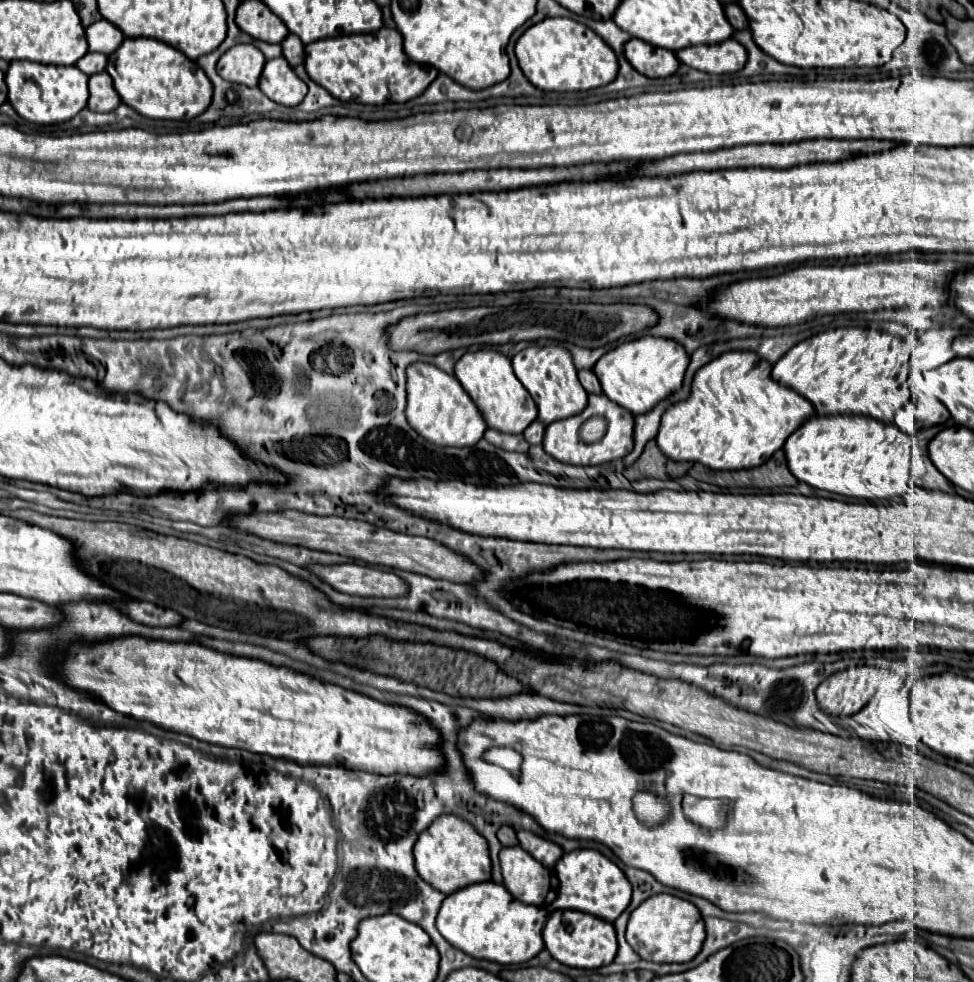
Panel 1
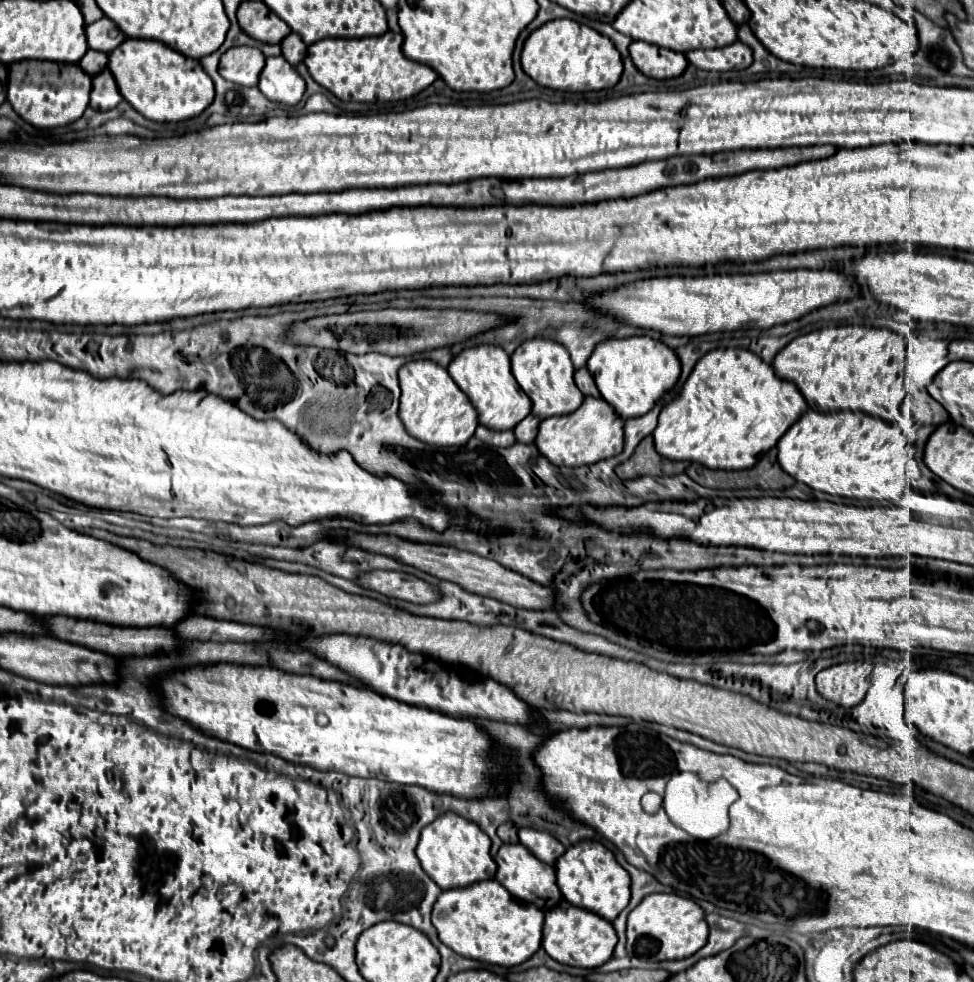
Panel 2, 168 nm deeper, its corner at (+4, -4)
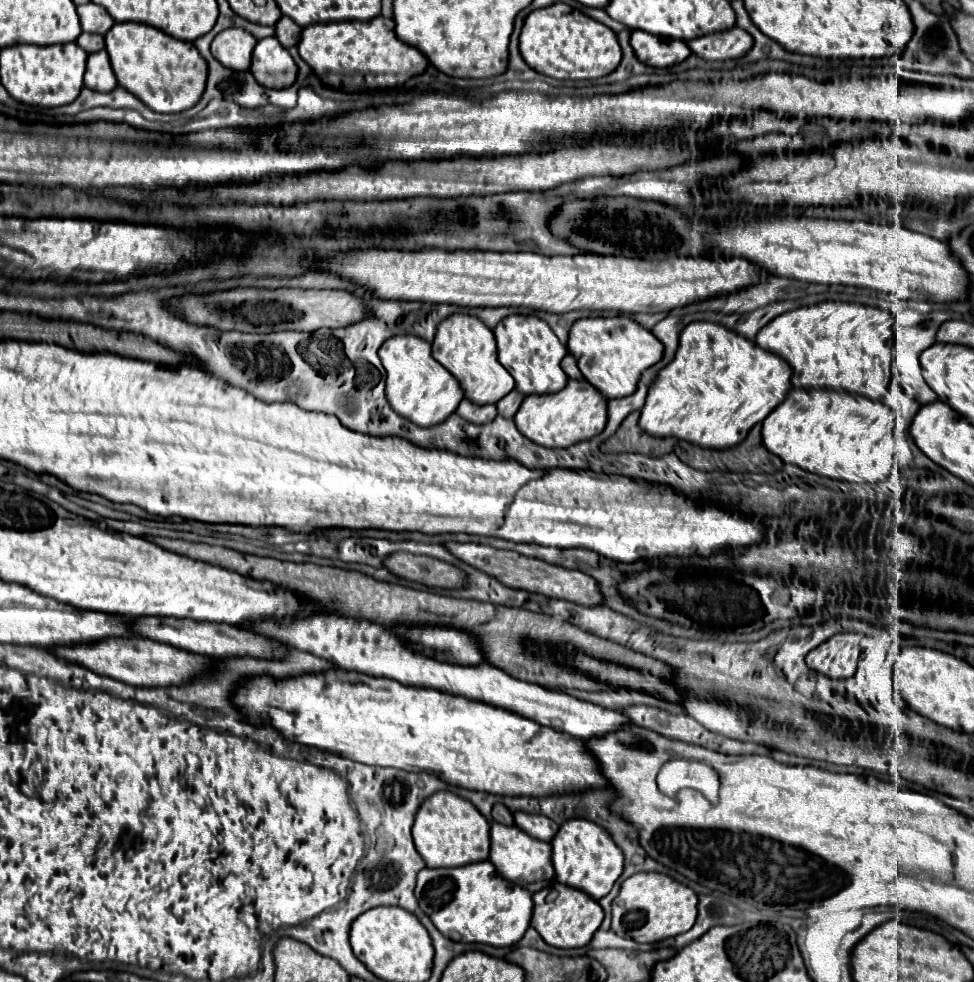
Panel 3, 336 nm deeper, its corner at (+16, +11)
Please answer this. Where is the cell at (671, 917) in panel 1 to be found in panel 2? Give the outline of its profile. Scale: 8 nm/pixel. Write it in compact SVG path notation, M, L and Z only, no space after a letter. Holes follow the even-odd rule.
M652 893L644 897L636 909L630 911L626 937L626 951L630 957L652 963L684 959L704 947L708 937L708 925L704 919L704 909L696 901L680 897L676 893Z

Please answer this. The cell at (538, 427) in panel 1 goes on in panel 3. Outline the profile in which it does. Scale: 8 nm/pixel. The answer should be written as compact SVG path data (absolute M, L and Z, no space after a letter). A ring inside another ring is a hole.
M512 390L508 396L504 396L504 400L500 400L496 404L498 414L504 416L504 418L514 418L518 408L520 408L520 404L522 404L522 400L524 400L524 396L518 390Z

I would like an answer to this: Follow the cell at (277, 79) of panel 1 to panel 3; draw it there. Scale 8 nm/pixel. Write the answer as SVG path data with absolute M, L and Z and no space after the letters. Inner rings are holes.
M272 36L256 44L250 72L266 88L286 88L296 82L298 68L288 50Z

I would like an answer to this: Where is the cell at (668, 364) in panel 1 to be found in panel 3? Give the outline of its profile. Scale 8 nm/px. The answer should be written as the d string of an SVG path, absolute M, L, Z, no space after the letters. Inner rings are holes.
M628 316L582 318L574 322L568 340L568 352L576 352L578 368L584 378L608 400L624 398L636 392L642 372L662 360L662 342Z

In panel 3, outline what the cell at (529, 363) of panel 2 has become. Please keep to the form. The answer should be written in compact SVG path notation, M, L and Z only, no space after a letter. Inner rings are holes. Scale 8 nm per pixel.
M514 314L504 318L494 328L494 336L498 344L498 360L514 378L518 392L522 392L524 396L554 394L564 388L564 384L568 382L568 376L562 372L560 362L568 354L568 350L544 320L540 320L538 316Z

